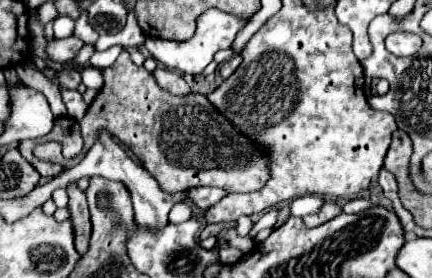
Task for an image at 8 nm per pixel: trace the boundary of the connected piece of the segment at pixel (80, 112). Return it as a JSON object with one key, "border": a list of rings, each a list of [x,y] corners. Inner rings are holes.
{"border":[[[61,91],[63,93],[63,101],[67,105],[67,111],[69,111],[69,117],[73,119],[83,119],[85,111],[89,109],[89,105],[83,101],[83,97],[79,95],[79,91]]]}

